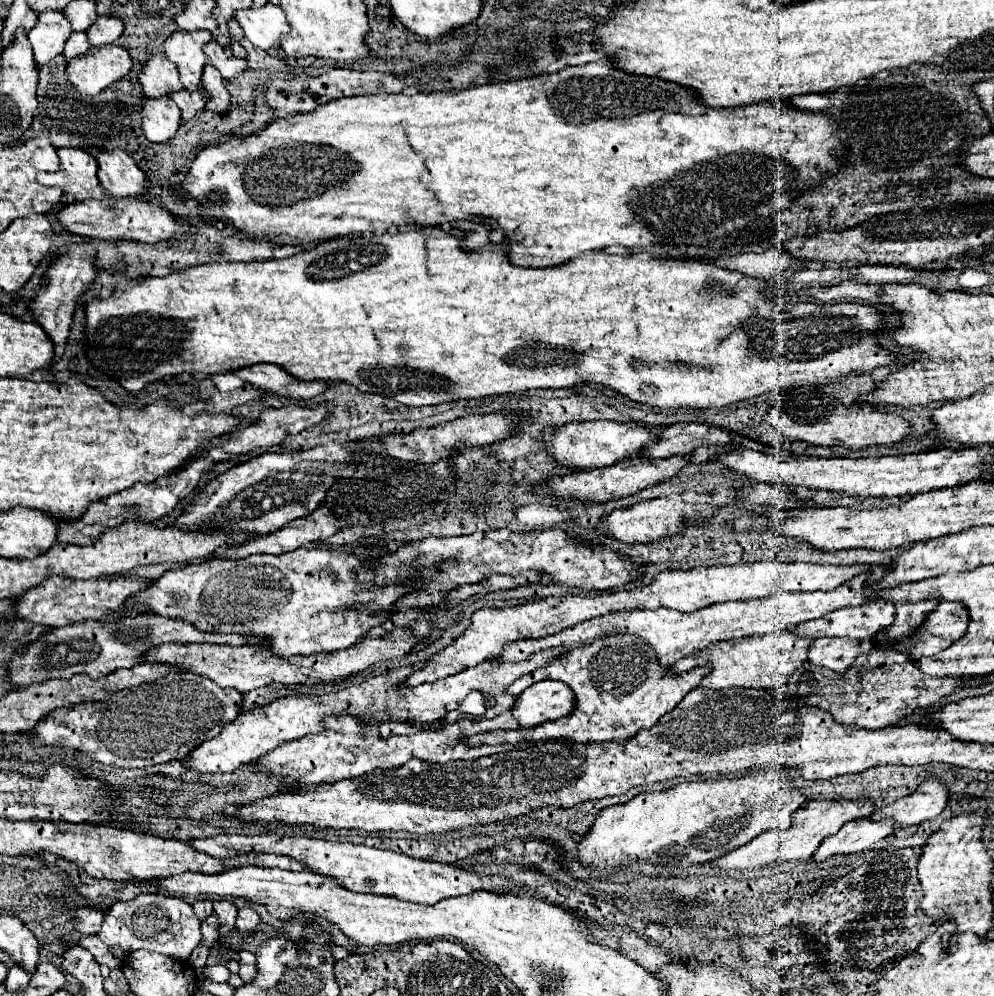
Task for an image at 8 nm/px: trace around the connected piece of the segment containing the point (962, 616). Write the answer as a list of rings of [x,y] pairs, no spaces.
[[[939,603],[939,607],[925,617],[925,623],[917,631],[939,635],[951,643],[959,641],[965,635],[969,625],[969,613],[961,603]]]

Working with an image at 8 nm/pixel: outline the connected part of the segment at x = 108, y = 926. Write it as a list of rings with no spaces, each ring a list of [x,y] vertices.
[[[147,893],[131,901],[113,903],[104,915],[98,936],[109,947],[120,946],[125,954],[145,949],[173,957],[177,961],[187,961],[193,949],[201,943],[199,927],[201,921],[185,899],[169,897],[163,893]]]

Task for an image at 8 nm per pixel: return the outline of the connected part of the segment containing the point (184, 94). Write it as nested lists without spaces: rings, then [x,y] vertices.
[[[201,89],[197,91],[177,91],[171,93],[169,97],[173,97],[173,101],[177,103],[177,107],[181,109],[181,119],[187,123],[189,119],[193,119],[193,115],[197,115],[199,111],[205,109],[205,95],[201,93]]]

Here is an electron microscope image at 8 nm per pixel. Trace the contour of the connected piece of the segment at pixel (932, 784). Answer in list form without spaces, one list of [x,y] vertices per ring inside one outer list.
[[[927,779],[919,785],[919,789],[893,803],[875,811],[869,819],[881,821],[893,818],[896,828],[906,828],[912,825],[919,825],[924,821],[937,817],[943,807],[947,805],[949,793],[941,779]]]

